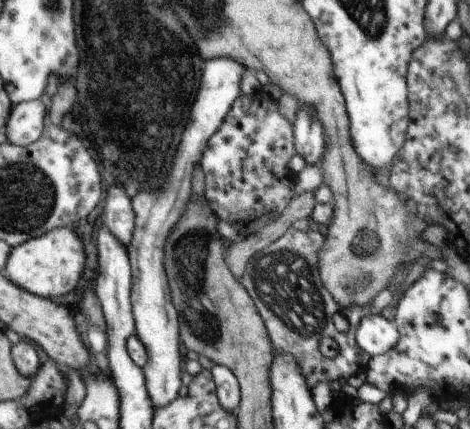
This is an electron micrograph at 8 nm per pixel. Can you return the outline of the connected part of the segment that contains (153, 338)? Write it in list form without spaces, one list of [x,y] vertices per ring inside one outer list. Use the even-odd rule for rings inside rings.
[[[209,59],[204,62],[207,63],[207,67],[203,67],[202,86],[199,87],[198,98],[195,99],[186,130],[182,133],[181,145],[175,153],[171,176],[167,178],[161,189],[149,191],[147,195],[141,192],[137,197],[133,197],[132,203],[137,213],[137,229],[129,245],[129,257],[133,267],[131,301],[136,323],[135,334],[148,353],[144,373],[154,409],[167,407],[185,392],[183,386],[185,347],[179,331],[181,316],[171,299],[169,279],[163,265],[163,255],[165,255],[163,247],[167,237],[190,205],[194,169],[199,166],[203,150],[208,146],[209,139],[213,137],[218,127],[222,125],[223,118],[229,113],[235,99],[241,94],[239,79],[243,73],[243,64],[234,59]]]

